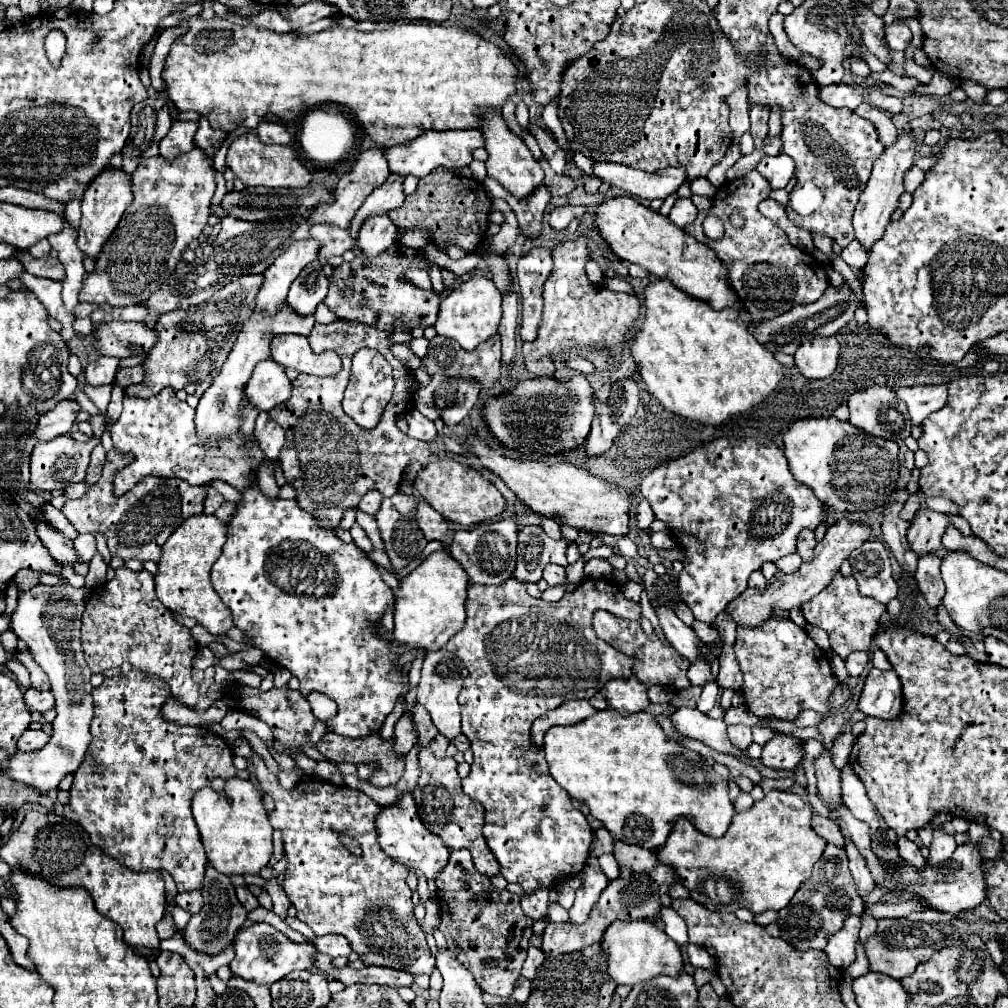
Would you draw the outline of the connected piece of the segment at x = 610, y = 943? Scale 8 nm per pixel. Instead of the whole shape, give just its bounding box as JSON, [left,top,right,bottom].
[602,921,682,987]

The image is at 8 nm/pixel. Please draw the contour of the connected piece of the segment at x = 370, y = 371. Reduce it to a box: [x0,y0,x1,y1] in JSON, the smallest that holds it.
[342,349,394,429]

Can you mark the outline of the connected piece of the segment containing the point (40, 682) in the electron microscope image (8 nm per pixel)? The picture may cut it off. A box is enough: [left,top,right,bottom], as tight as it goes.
[16,651,50,691]

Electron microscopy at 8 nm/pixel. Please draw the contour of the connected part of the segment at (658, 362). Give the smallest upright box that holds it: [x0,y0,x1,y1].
[630,281,784,425]

